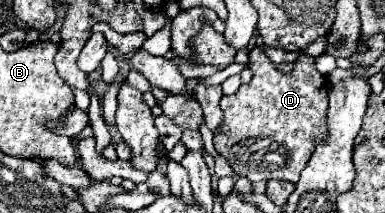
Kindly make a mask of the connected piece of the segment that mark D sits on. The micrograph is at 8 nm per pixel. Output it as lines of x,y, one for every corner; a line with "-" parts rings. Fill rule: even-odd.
259,47
249,52
249,61
254,78
242,84
236,94
222,96
224,122
220,134
214,136
216,152
226,158
238,176
246,176
250,182
272,178
298,182
316,144
328,136
328,128
324,128
328,82
314,68
310,56
300,56
298,68
288,74
280,74

